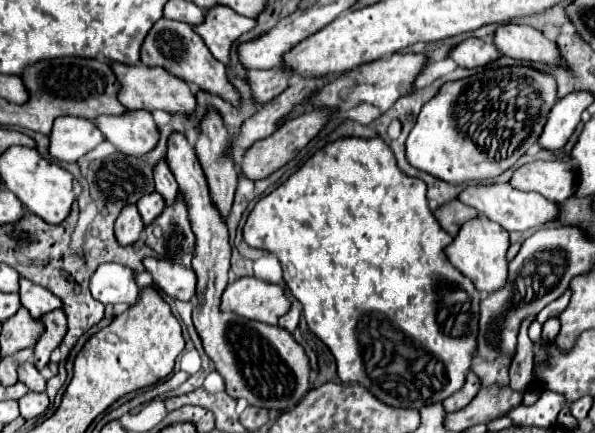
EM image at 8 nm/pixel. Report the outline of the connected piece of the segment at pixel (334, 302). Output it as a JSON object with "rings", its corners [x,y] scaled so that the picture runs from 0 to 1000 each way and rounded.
{"rings":[[[571,319],[538,351],[531,351],[501,397],[494,397],[477,425],[471,425],[461,443],[434,462],[427,485],[420,490],[410,522],[410,554],[427,568],[464,587],[474,605],[477,647],[484,651],[487,674],[504,693],[511,711],[511,730],[524,771],[531,771],[561,818],[568,868],[575,882],[598,882],[618,896],[639,928],[662,942],[692,942],[706,947],[709,938],[723,938],[733,928],[746,928],[753,915],[770,905],[790,855],[793,827],[800,818],[800,739],[807,734],[807,674],[800,674],[797,656],[773,633],[746,591],[746,573],[760,559],[760,545],[746,536],[719,480],[716,462],[716,425],[703,411],[686,411],[666,383],[666,365],[642,319]]]}

